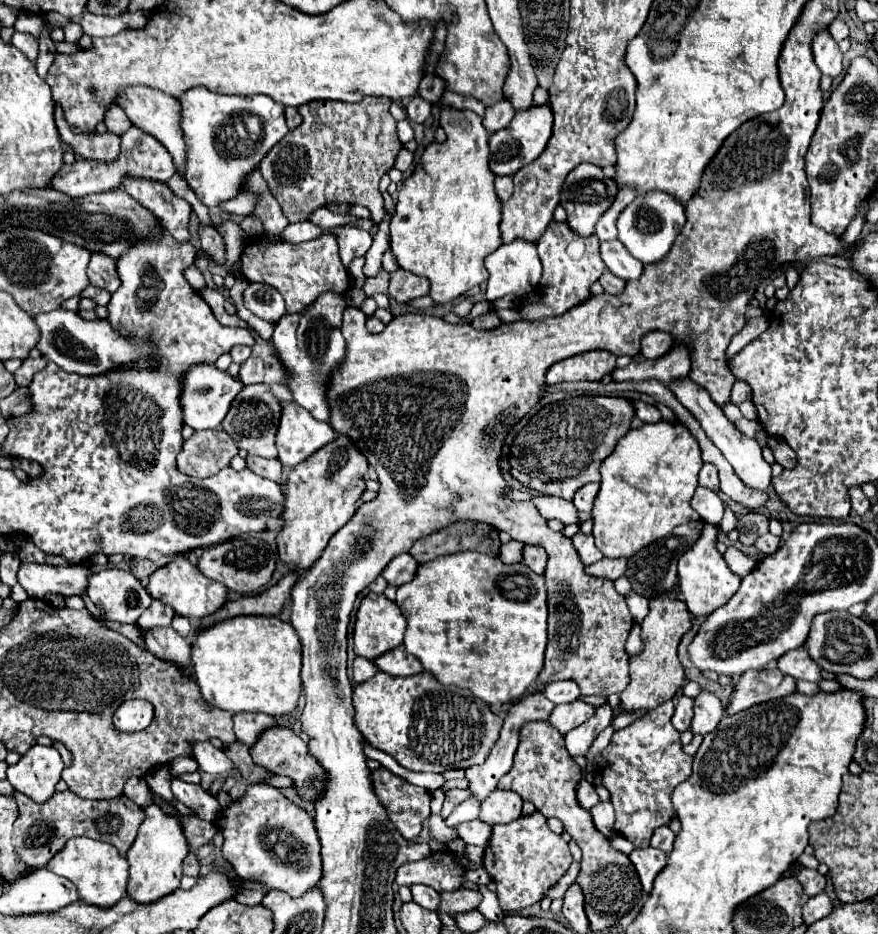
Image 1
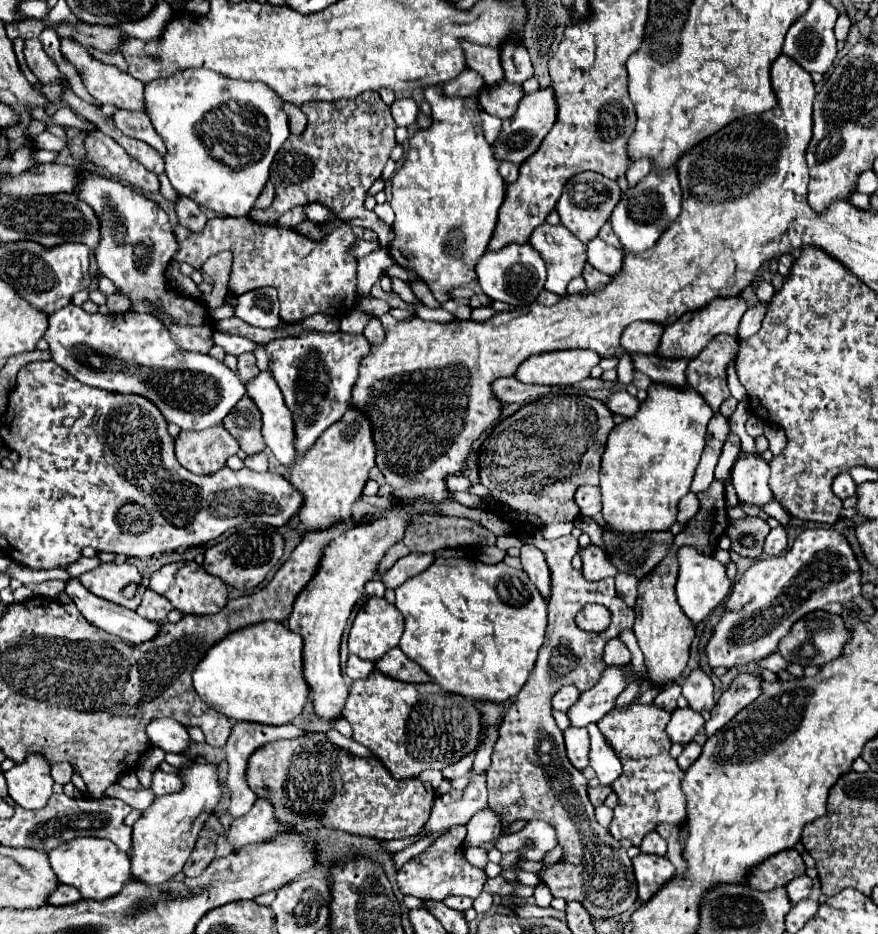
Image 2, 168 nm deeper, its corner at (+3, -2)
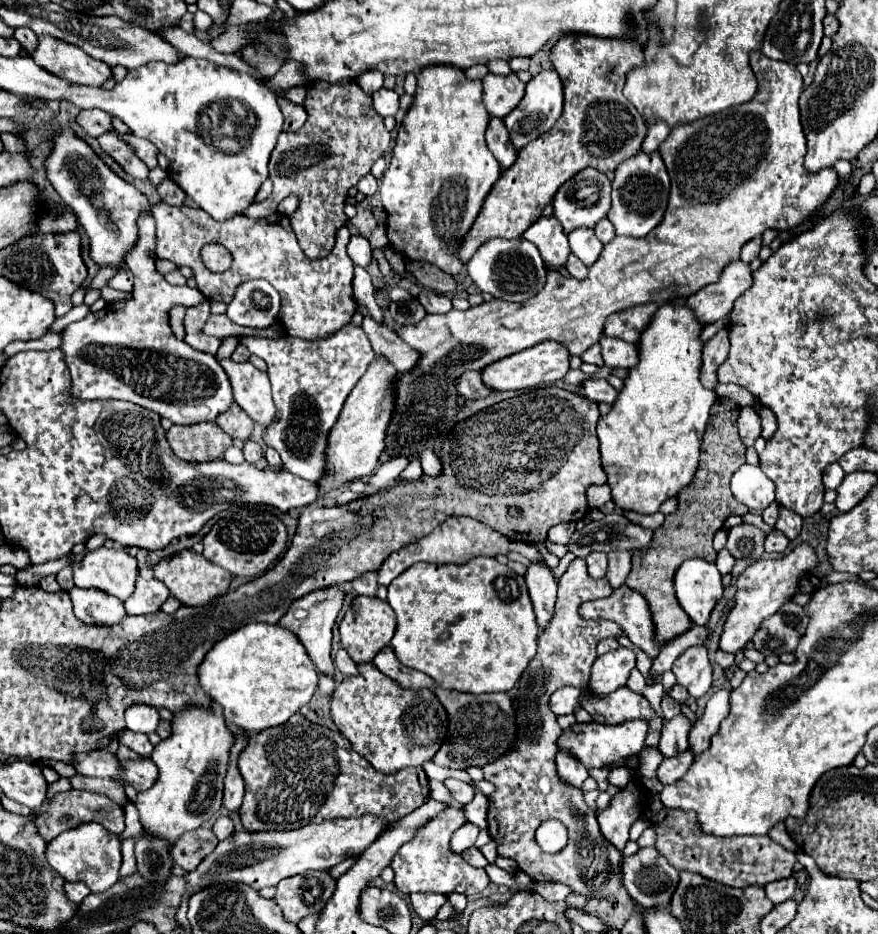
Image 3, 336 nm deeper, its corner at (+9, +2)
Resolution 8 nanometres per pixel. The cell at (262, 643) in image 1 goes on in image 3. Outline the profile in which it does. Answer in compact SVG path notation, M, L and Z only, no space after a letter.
M245 624L217 642L199 666L201 686L223 706L225 720L245 732L261 732L287 722L317 690L317 668L299 638L279 624Z

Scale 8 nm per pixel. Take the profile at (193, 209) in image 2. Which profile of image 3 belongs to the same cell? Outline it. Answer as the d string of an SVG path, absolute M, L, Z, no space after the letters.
M165 178L157 186L157 192L159 192L161 200L171 206L181 206L185 200L185 192L181 192L181 188L177 188L177 184L173 184L173 180L169 180L169 178Z

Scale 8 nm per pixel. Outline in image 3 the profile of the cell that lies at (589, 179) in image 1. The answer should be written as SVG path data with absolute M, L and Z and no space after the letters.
M585 168L557 190L553 198L553 208L555 208L555 218L561 222L567 234L575 228L595 228L595 224L601 218L605 218L611 208L611 182L603 172L595 168Z

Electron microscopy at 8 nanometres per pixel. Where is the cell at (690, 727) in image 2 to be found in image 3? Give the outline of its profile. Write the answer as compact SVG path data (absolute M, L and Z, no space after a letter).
M679 714L673 720L663 724L661 740L659 740L659 750L661 750L663 758L679 756L689 748L689 742L687 742L689 730L691 730L691 722L683 714Z

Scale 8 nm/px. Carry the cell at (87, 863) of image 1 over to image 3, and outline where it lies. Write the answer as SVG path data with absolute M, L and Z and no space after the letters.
M83 824L63 832L47 844L49 864L69 882L85 882L91 892L105 892L119 880L121 868L121 840L113 832L105 832L101 824Z

